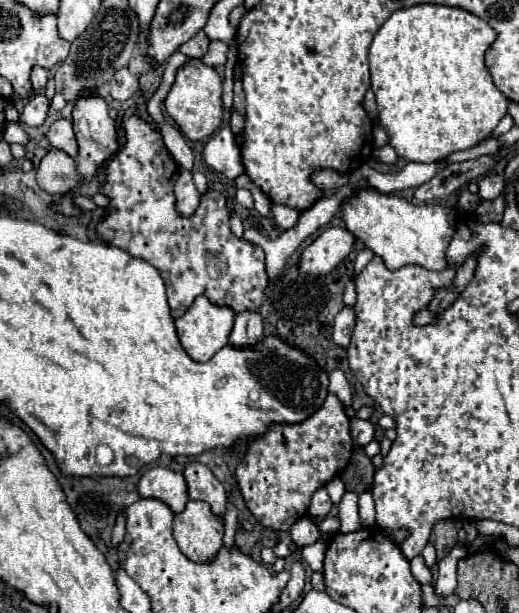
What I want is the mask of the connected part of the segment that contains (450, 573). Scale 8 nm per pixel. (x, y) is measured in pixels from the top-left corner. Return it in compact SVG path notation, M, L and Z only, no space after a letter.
M448 559L438 561L438 579L434 591L438 595L450 595L456 589L456 565L458 563L448 563Z

